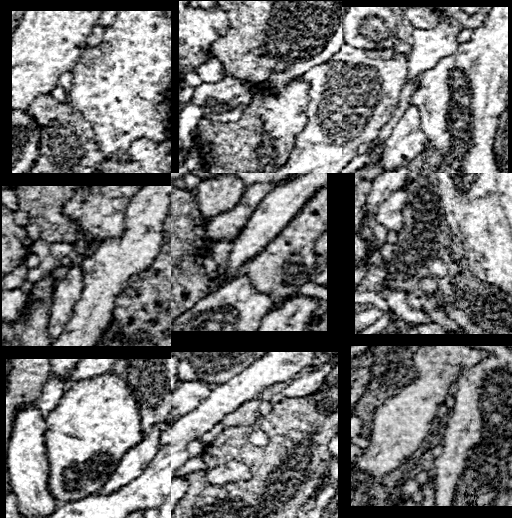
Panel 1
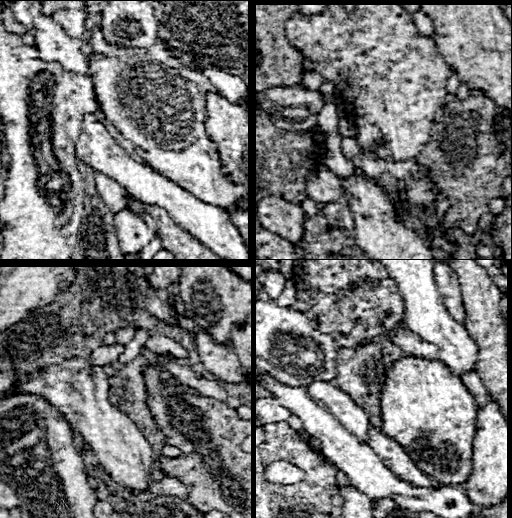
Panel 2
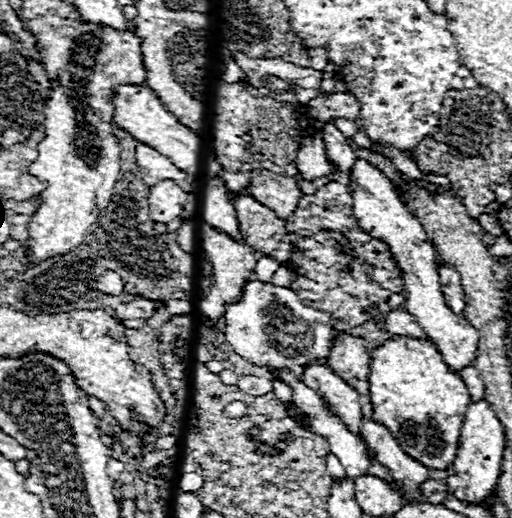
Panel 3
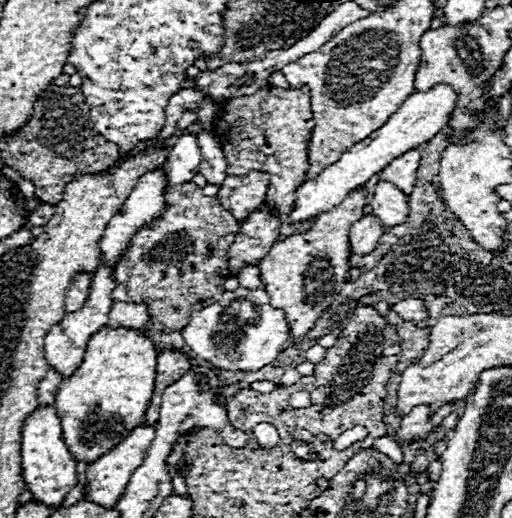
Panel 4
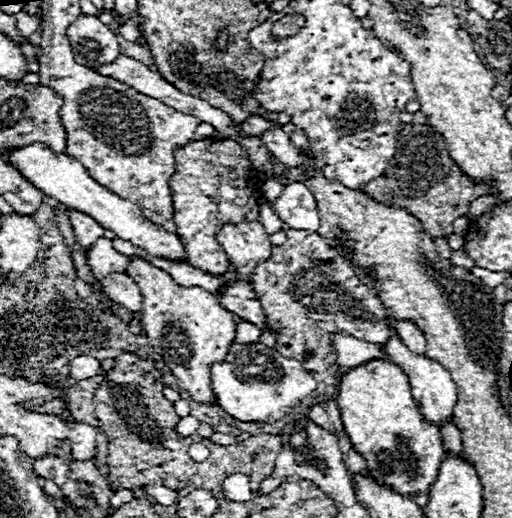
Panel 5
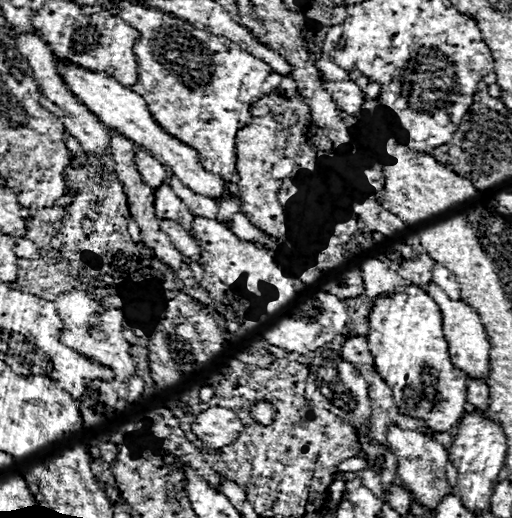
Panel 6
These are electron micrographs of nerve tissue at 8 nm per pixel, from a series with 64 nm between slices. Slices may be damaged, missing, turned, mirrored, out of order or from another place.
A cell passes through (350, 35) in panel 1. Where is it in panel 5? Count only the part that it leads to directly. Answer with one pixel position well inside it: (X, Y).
(93, 44)

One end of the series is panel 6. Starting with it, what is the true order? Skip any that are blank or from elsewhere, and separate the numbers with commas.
6, 5, 4, 3, 2, 1

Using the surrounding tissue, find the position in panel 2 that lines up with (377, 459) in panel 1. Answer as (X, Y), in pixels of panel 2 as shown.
(152, 488)

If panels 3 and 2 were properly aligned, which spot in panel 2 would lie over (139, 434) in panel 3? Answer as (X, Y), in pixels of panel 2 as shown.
(123, 474)

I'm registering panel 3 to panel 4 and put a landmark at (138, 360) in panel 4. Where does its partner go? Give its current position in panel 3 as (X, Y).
(383, 362)

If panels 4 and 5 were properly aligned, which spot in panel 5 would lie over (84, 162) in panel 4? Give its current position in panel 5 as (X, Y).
(400, 201)

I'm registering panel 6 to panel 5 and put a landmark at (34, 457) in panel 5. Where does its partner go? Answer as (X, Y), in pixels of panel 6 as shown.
(83, 402)

